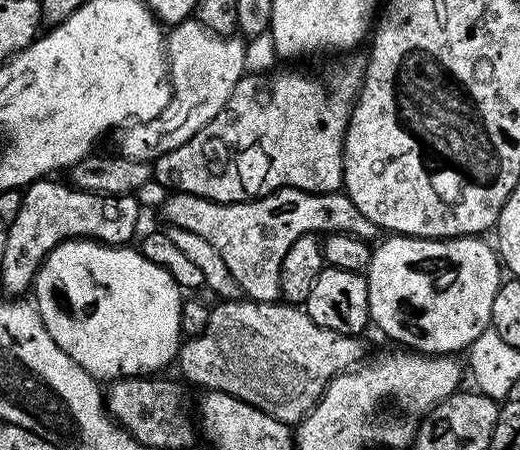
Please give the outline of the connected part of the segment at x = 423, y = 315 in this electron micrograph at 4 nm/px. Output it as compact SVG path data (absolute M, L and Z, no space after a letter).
M390 234L375 247L370 254L370 266L365 273L366 285L368 286L368 306L370 307L370 319L373 327L378 327L386 336L391 336L394 340L399 340L399 345L407 349L421 352L423 354L458 354L458 351L469 349L480 334L490 327L492 318L492 302L496 299L498 287L504 282L504 265L496 251L495 245L490 244L481 235L477 236L452 236L444 240L424 240L421 236L399 236Z

